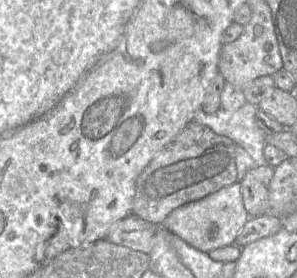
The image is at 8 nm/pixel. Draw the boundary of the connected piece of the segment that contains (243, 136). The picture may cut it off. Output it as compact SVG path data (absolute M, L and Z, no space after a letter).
M246 102L235 111L220 108L215 113L207 114L198 109L193 118L193 121L209 127L237 144L235 161L239 183L255 166L267 165L263 155L266 134L256 124L257 108L257 105Z

